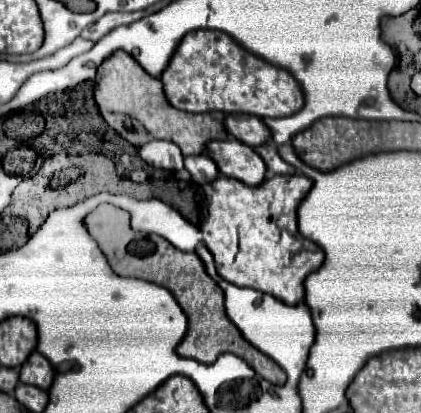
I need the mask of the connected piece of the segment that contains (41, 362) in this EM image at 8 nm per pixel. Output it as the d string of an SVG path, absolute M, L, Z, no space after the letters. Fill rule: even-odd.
M32 352L30 358L24 362L24 366L20 368L20 382L48 390L52 386L52 380L54 368L50 366L50 362L40 352Z

